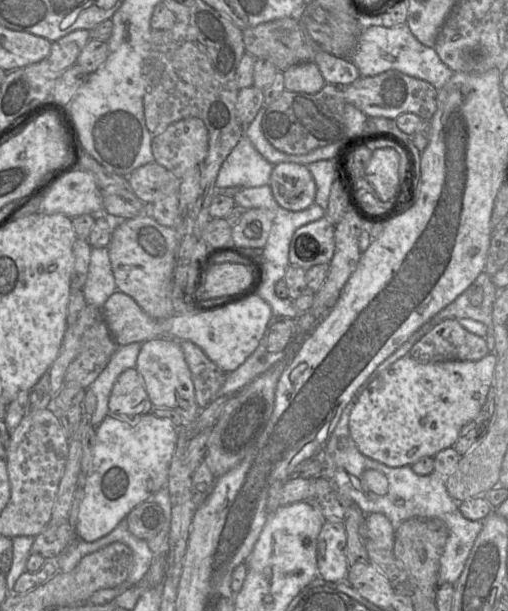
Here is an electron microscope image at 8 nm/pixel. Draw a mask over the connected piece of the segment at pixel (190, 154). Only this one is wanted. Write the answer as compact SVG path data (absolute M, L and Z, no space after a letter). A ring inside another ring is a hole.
M198 117L180 119L168 125L162 133L154 135L151 147L155 161L181 179L191 168L199 167L206 158L209 149L208 129Z

